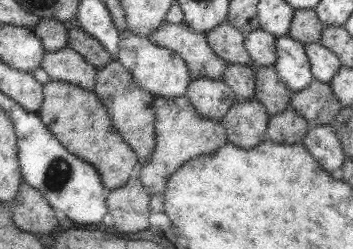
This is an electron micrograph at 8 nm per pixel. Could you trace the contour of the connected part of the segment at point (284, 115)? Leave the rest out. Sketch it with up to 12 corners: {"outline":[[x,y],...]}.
{"outline":[[287,105],[269,116],[267,140],[302,143],[310,125]]}

